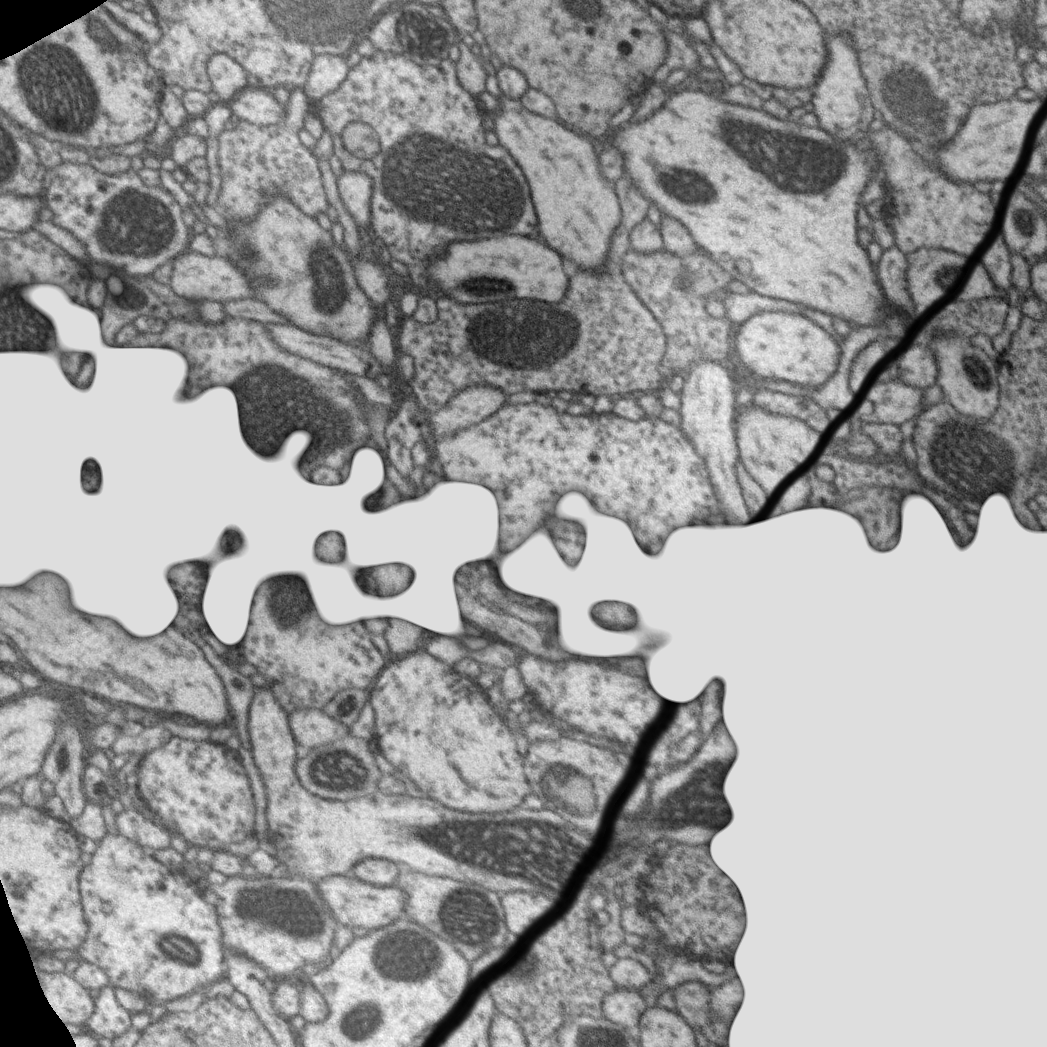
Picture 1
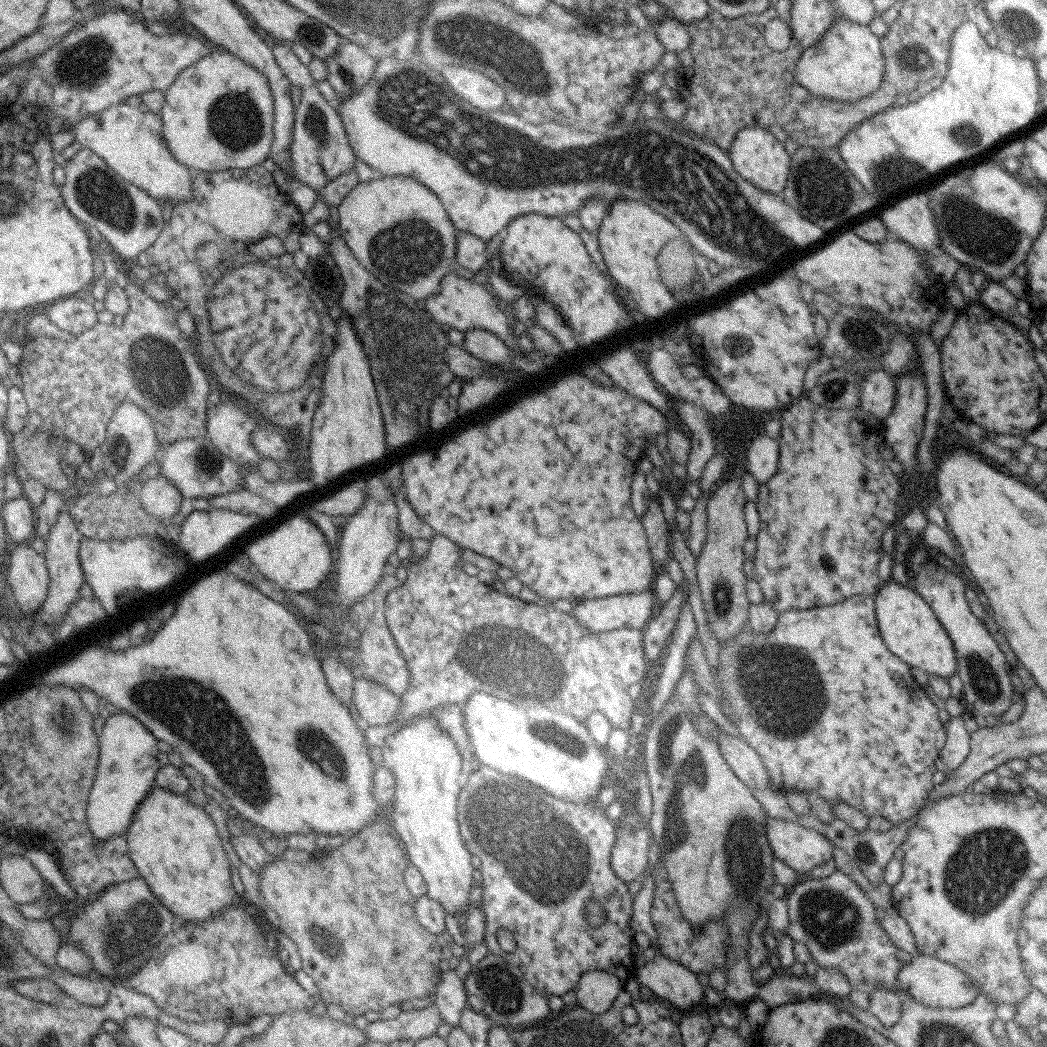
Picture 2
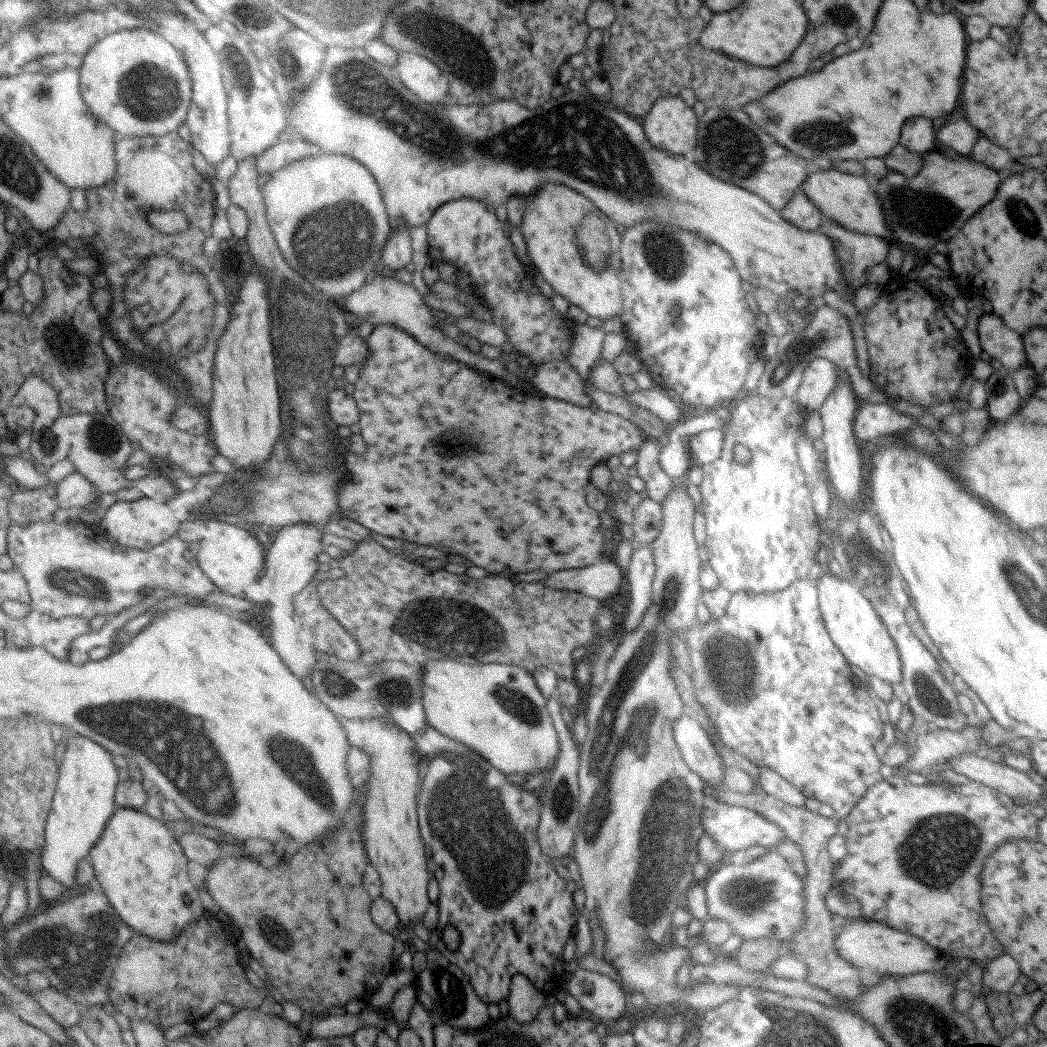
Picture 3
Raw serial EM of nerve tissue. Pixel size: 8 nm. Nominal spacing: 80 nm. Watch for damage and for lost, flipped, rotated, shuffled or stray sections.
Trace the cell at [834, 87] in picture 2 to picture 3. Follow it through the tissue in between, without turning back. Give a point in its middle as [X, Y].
[763, 32]

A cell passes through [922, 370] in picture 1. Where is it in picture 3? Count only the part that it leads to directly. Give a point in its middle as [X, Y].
[76, 492]

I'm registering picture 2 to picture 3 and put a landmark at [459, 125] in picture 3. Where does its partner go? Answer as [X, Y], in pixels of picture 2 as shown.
[520, 141]

